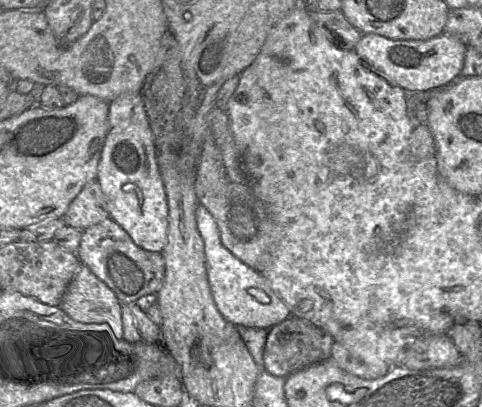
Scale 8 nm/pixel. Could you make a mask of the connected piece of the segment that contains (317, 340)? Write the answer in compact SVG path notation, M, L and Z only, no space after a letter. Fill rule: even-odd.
M290 315L269 329L264 348L264 369L276 377L287 378L310 365L331 357L333 337L313 323Z

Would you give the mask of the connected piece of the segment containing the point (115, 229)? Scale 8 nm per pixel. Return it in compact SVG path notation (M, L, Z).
M111 218L82 231L76 254L80 263L87 266L115 294L122 305L135 303L145 295L156 295L163 283L165 262L162 254L138 247Z

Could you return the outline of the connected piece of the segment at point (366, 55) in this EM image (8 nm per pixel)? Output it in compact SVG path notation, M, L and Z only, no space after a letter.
M368 33L362 35L354 51L368 68L406 92L431 92L460 76L466 49L460 39L447 33L427 40L395 40Z

